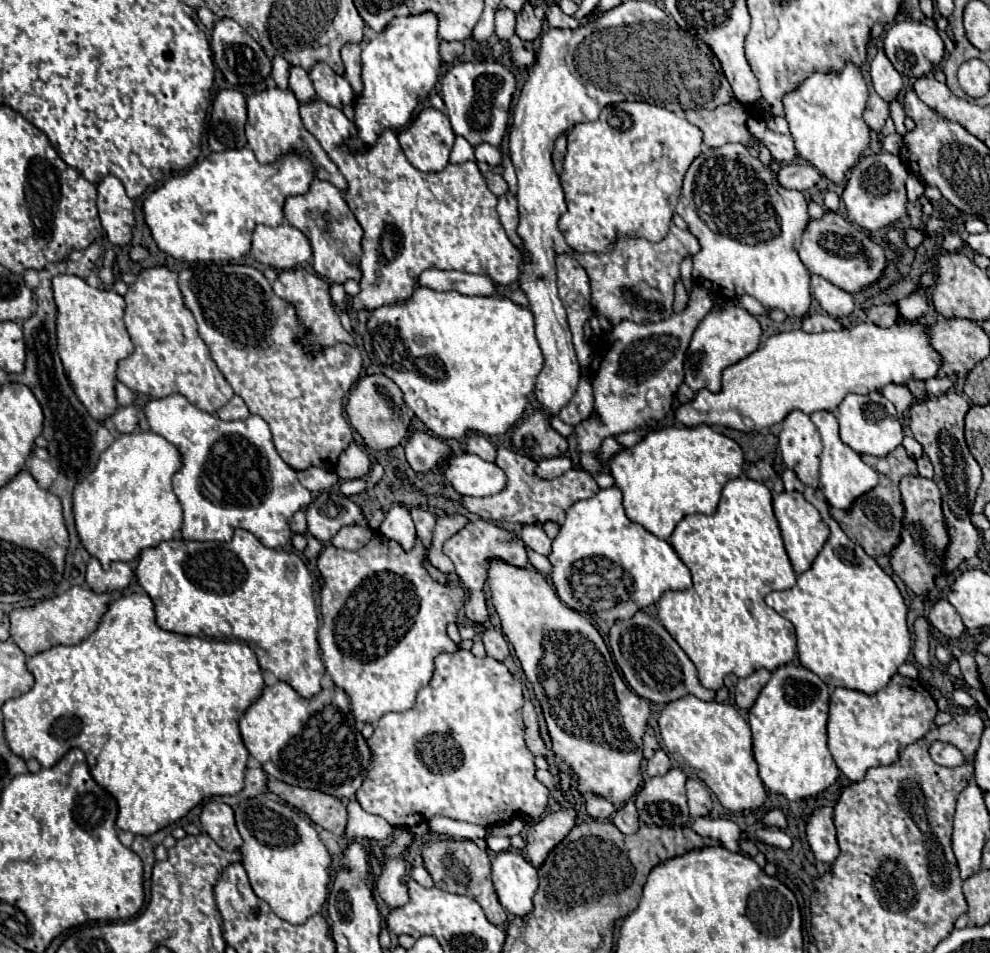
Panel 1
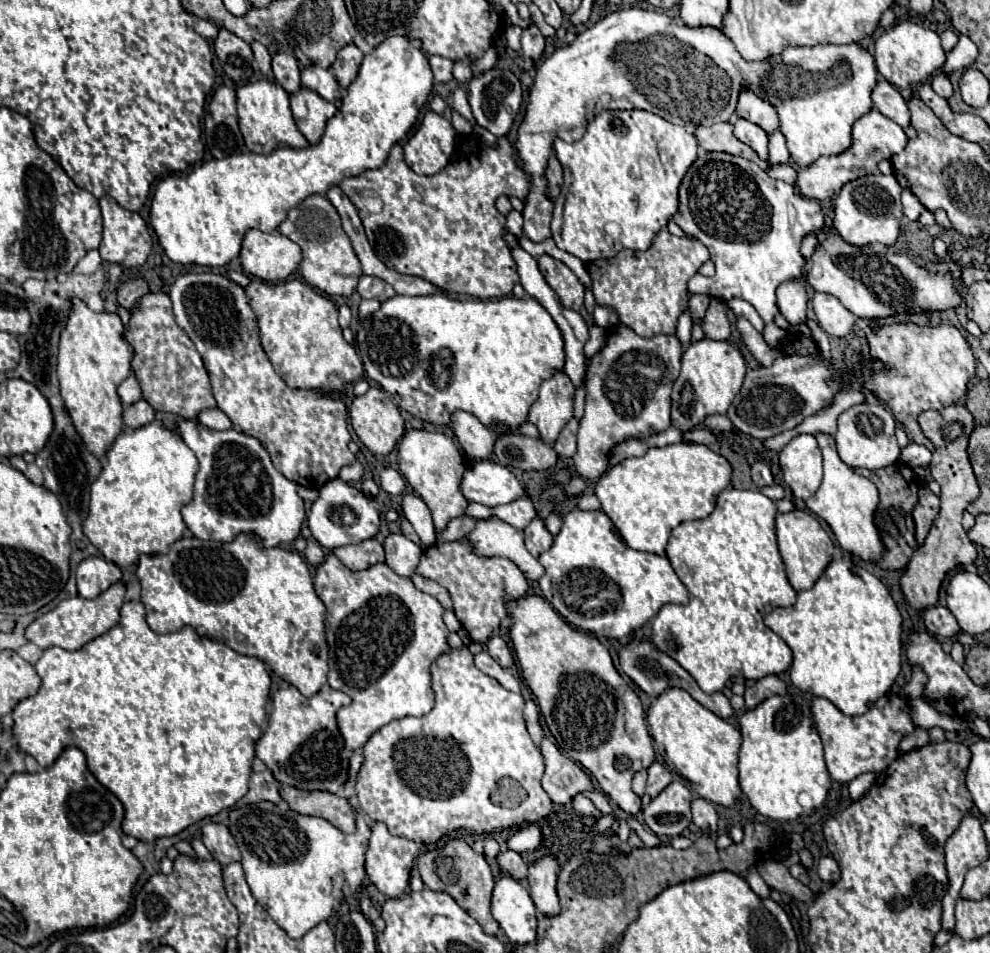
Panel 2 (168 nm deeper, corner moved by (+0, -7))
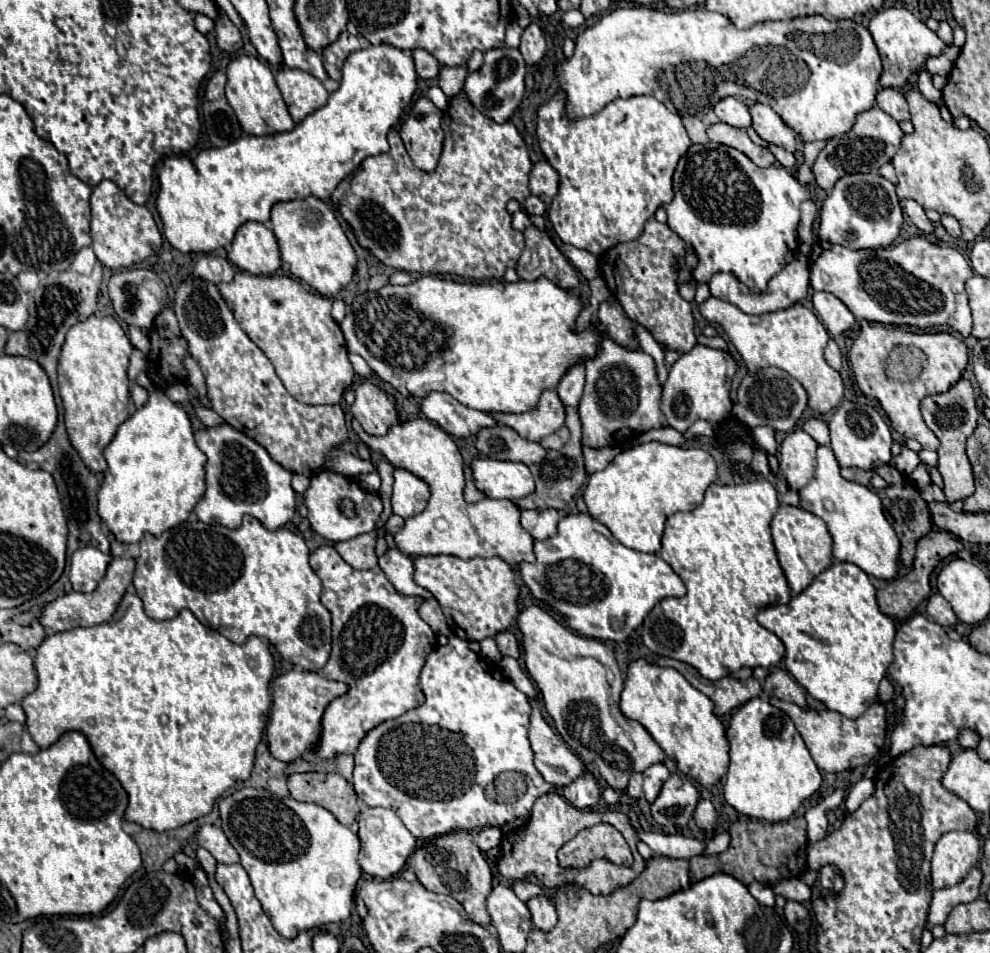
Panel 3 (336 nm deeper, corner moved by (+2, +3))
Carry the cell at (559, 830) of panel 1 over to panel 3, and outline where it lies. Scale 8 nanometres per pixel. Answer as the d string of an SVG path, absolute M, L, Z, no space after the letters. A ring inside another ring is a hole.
M536 895L526 905L532 913L534 927L538 927L542 931L550 931L556 925L558 913L556 913L556 907L548 895Z

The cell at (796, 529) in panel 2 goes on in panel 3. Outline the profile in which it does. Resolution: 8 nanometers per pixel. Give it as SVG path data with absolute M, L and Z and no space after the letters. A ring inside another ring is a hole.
M780 505L778 513L772 519L772 537L778 561L794 593L806 589L818 573L822 573L826 567L832 565L832 537L828 533L826 523L802 507Z

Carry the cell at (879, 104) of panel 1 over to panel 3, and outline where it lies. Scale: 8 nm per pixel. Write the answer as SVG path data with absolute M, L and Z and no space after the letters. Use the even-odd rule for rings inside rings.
M872 107L868 111L862 111L856 117L856 123L852 125L852 129L844 137L828 139L826 147L820 151L816 163L812 165L816 185L822 187L824 191L830 191L834 187L834 183L848 173L874 173L874 171L878 171L878 167L882 167L884 163L888 163L894 157L902 135L904 133L902 133L898 121L894 121L880 107Z

